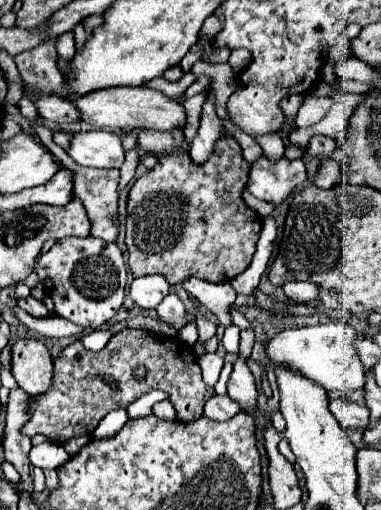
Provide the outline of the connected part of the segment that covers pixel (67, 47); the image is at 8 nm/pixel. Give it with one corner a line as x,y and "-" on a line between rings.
71,32
59,36
59,40
57,40
57,52
59,52
61,60
65,60
65,62
73,60
73,56
75,56
75,42
73,42
73,34

